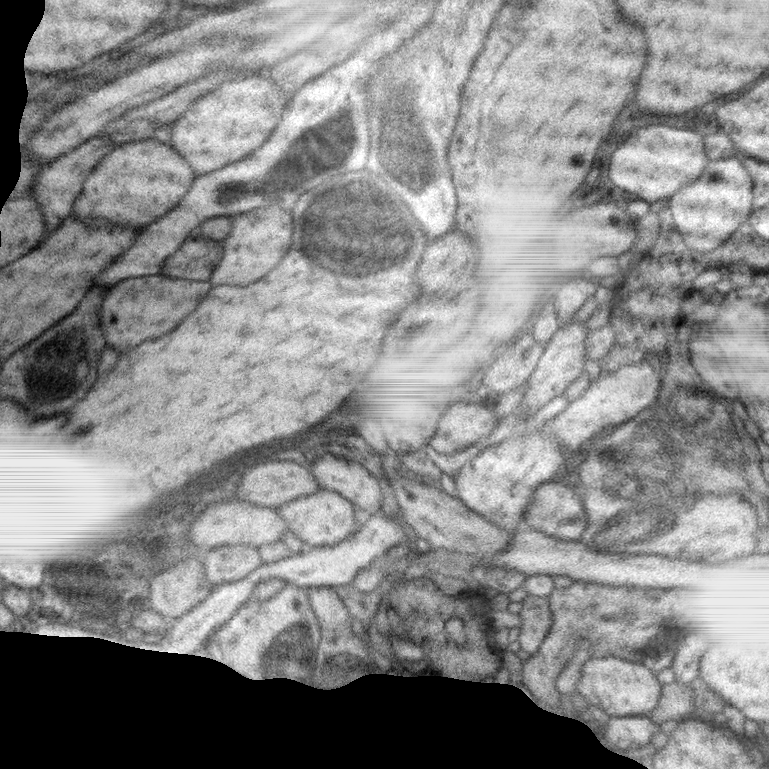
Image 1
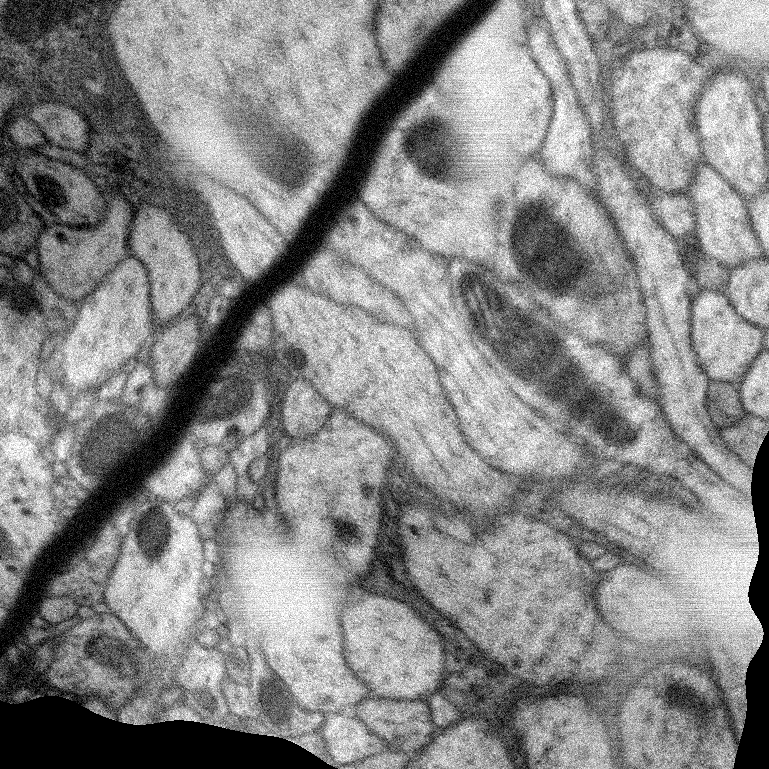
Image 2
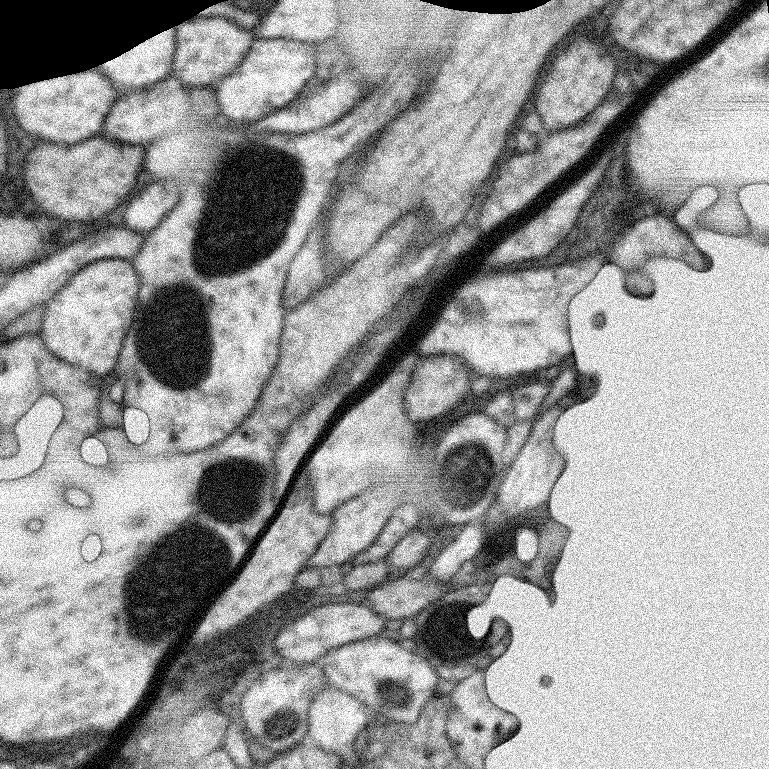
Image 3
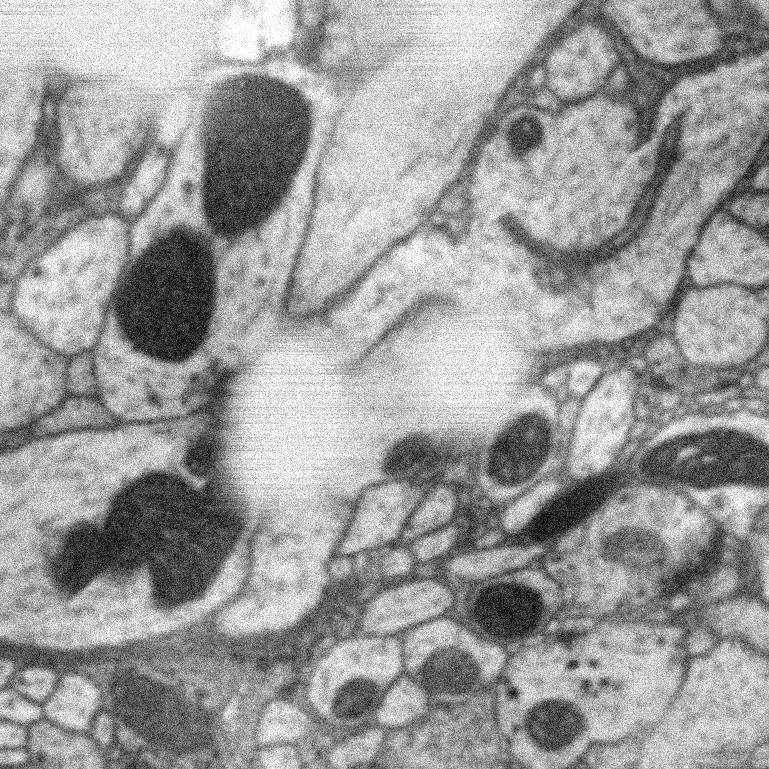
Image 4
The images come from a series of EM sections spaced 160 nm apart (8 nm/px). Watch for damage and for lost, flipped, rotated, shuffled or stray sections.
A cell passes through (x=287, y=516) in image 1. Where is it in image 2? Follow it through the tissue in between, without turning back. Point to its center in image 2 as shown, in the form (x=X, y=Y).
(x=114, y=323)

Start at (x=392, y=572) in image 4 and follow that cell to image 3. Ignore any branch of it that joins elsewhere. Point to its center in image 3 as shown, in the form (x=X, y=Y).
(x=363, y=576)

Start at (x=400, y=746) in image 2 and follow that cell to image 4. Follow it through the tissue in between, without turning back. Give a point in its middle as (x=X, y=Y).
(x=756, y=209)

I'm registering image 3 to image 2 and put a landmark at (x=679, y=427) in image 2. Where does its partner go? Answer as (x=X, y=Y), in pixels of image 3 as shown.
(x=383, y=80)

